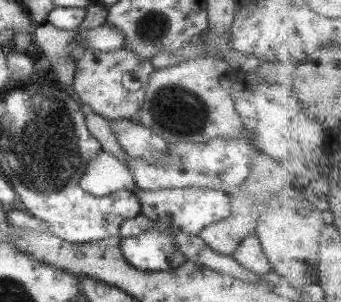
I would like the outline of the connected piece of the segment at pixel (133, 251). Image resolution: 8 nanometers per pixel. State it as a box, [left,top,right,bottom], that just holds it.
[121,222,188,272]

